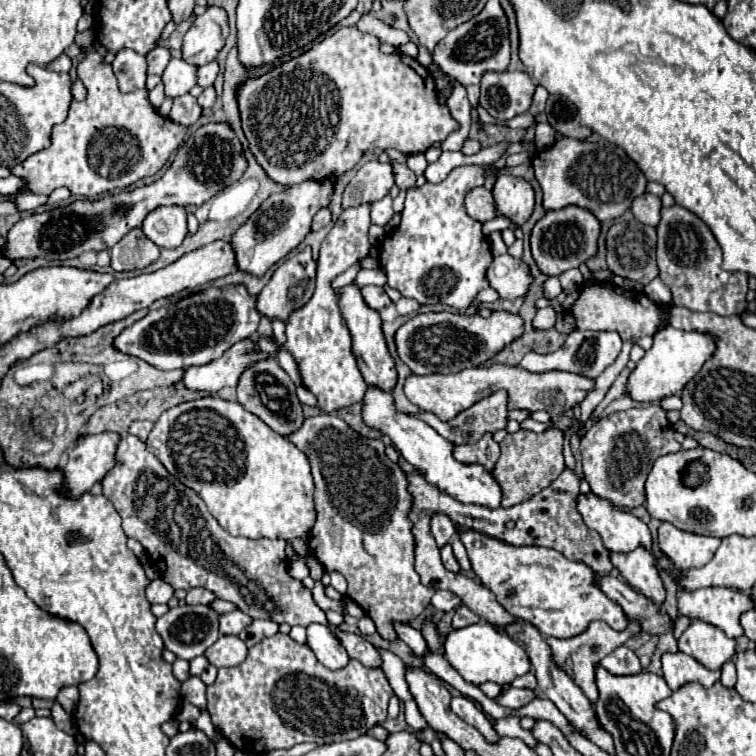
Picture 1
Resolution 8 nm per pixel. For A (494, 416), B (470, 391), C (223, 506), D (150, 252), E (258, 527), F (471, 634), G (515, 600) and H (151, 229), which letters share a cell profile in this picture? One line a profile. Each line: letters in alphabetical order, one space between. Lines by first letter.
A
B
C E
D
F
G
H

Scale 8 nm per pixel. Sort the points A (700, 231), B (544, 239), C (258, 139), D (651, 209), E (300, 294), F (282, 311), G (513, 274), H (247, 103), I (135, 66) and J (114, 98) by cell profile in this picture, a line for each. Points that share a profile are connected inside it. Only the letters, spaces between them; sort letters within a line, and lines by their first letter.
A
B
C H
D
E F
G
I
J

